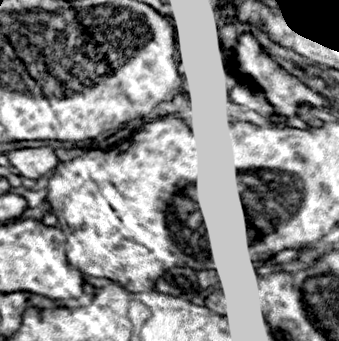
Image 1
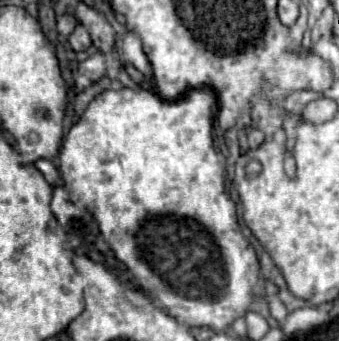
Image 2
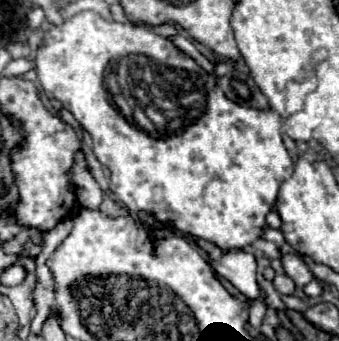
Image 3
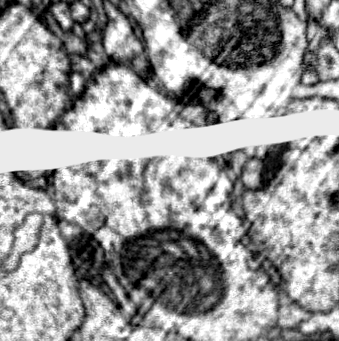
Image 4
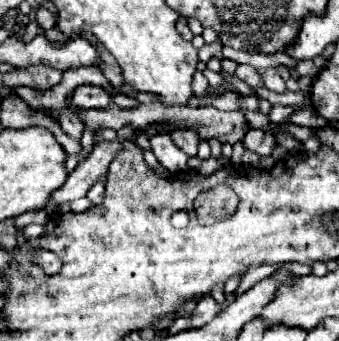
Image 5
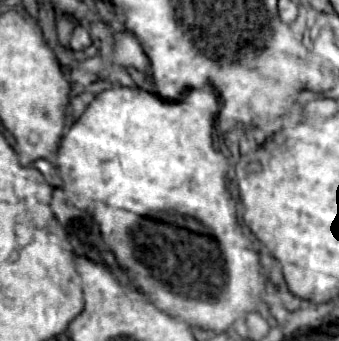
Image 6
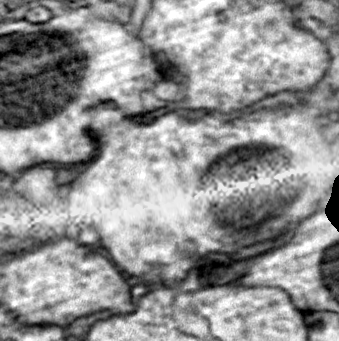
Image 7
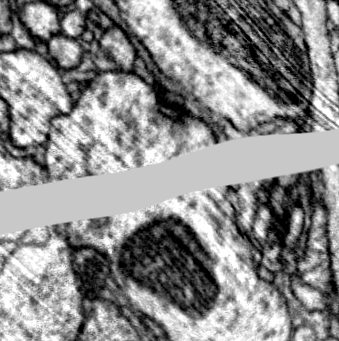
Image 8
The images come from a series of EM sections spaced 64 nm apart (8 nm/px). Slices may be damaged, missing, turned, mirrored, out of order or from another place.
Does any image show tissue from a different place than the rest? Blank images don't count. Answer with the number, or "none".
5

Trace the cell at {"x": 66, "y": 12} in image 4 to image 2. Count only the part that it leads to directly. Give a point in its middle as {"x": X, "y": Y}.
{"x": 66, "y": 24}

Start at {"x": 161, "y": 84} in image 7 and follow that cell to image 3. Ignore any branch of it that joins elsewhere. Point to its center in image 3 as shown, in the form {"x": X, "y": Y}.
{"x": 89, "y": 193}

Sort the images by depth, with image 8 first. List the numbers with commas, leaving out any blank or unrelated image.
8, 1, 3, 4, 7, 6, 2

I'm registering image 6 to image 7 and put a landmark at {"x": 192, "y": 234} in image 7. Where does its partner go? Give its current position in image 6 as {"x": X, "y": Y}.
{"x": 110, "y": 203}

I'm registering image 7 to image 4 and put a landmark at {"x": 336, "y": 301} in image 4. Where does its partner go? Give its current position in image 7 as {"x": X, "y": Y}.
{"x": 321, "y": 45}

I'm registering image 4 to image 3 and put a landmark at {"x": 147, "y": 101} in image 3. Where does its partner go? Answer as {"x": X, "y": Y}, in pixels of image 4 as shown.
{"x": 180, "y": 264}

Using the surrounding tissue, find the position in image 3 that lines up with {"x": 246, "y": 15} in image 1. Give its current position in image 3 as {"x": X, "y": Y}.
{"x": 19, "y": 227}

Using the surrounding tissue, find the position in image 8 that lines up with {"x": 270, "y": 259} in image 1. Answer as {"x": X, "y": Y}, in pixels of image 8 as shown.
{"x": 135, "y": 305}

